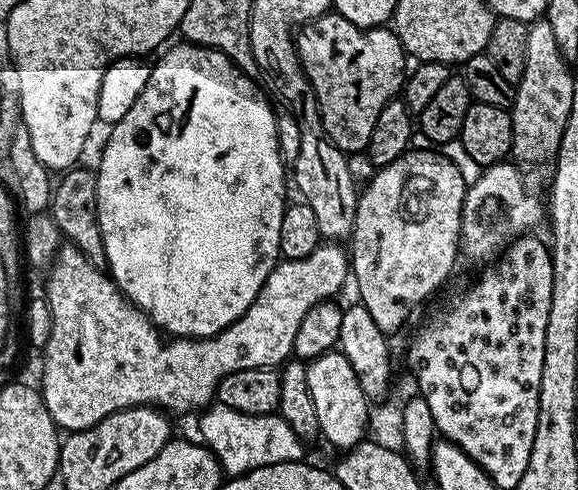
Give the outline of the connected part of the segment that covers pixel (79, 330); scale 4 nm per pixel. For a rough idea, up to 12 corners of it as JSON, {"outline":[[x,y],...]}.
{"outline":[[76,247],[45,292],[41,394],[70,433],[127,407],[199,413],[278,368],[349,255],[276,263],[242,317],[166,339]]}

